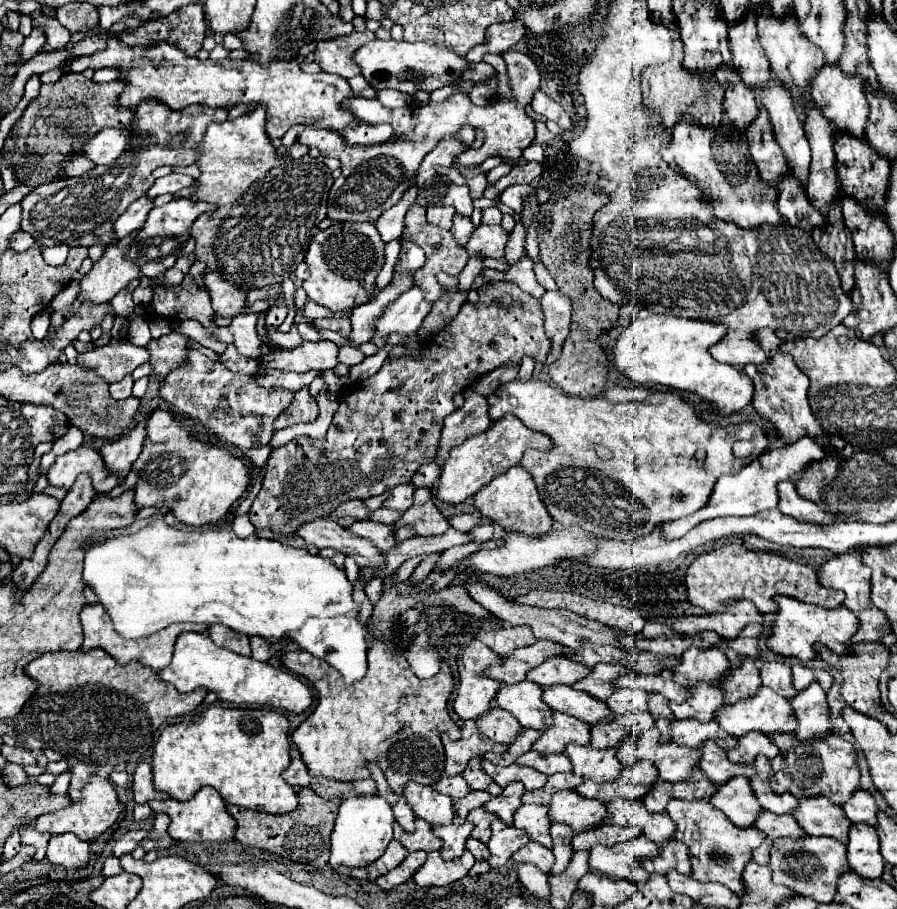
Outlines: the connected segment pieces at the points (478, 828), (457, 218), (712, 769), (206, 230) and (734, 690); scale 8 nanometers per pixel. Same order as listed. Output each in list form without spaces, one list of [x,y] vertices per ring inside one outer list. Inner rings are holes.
[[[482,807],[474,809],[468,813],[468,821],[474,823],[474,829],[472,829],[472,837],[482,841],[482,843],[488,843],[490,839],[490,823],[494,821],[496,817],[492,813],[484,813]]]
[[[454,215],[454,227],[452,227],[452,235],[456,239],[456,243],[460,247],[466,245],[466,241],[470,239],[470,233],[474,231],[474,225],[470,221],[470,217],[462,217],[462,215]]]
[[[704,741],[700,751],[702,751],[702,757],[700,757],[698,767],[708,775],[708,779],[714,785],[722,785],[724,781],[728,781],[730,777],[736,777],[736,775],[744,775],[744,777],[754,775],[752,765],[732,763],[726,757],[726,751],[716,745],[716,741]]]
[[[256,107],[250,115],[236,117],[234,121],[210,123],[196,151],[200,177],[194,183],[190,201],[204,201],[216,207],[216,211],[200,215],[188,229],[196,241],[194,257],[206,263],[204,273],[216,271],[222,279],[232,277],[232,283],[242,291],[262,289],[288,279],[296,271],[298,263],[304,261],[306,249],[318,231],[320,221],[326,217],[328,191],[334,181],[330,169],[320,157],[312,159],[310,155],[304,155],[300,159],[290,159],[276,155],[276,149],[264,131],[262,107]]]
[[[744,657],[742,663],[738,667],[732,667],[726,677],[722,677],[720,681],[720,689],[724,691],[724,701],[738,701],[750,693],[754,693],[754,689],[758,689],[760,683],[760,673],[758,667],[754,663],[754,659]]]

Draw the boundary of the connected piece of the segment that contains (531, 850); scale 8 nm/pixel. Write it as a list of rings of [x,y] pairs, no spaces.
[[[530,841],[528,845],[524,845],[522,849],[518,849],[514,855],[512,855],[512,861],[516,863],[532,863],[536,865],[540,871],[548,873],[552,863],[554,863],[554,855],[548,847],[542,847],[534,841]]]

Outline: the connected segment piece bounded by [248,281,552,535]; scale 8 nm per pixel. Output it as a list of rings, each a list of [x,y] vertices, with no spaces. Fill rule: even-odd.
[[[491,281],[480,287],[481,298],[478,305],[470,305],[468,301],[460,307],[458,315],[432,337],[428,345],[428,357],[424,361],[414,361],[410,357],[398,357],[394,361],[386,361],[382,369],[362,381],[352,389],[348,389],[342,399],[340,407],[334,413],[332,425],[324,439],[312,437],[296,437],[290,443],[274,449],[266,463],[266,473],[262,479],[262,489],[256,495],[250,507],[250,521],[256,529],[266,527],[282,535],[292,535],[294,525],[302,525],[302,521],[310,521],[310,517],[326,517],[330,509],[336,509],[338,503],[346,499],[366,499],[372,495],[382,495],[394,485],[410,483],[412,475],[418,471],[420,465],[434,461],[438,453],[438,441],[442,433],[442,425],[446,415],[454,413],[456,407],[452,397],[458,391],[466,389],[474,379],[504,363],[520,363],[524,355],[534,357],[536,361],[544,361],[550,353],[550,339],[544,331],[542,321],[542,307],[540,301],[531,295],[526,295],[514,283]],[[510,295],[516,298],[516,307],[496,307],[493,300],[499,300]]]

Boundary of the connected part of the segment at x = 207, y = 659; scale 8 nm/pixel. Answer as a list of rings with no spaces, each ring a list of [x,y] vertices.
[[[208,631],[180,633],[174,645],[172,663],[158,671],[158,679],[174,685],[180,693],[206,687],[208,691],[216,693],[222,701],[236,705],[270,705],[292,713],[302,713],[312,705],[310,689],[296,675],[284,669],[276,669],[268,663],[256,661],[252,657],[242,657],[238,653],[222,649],[210,639]]]

